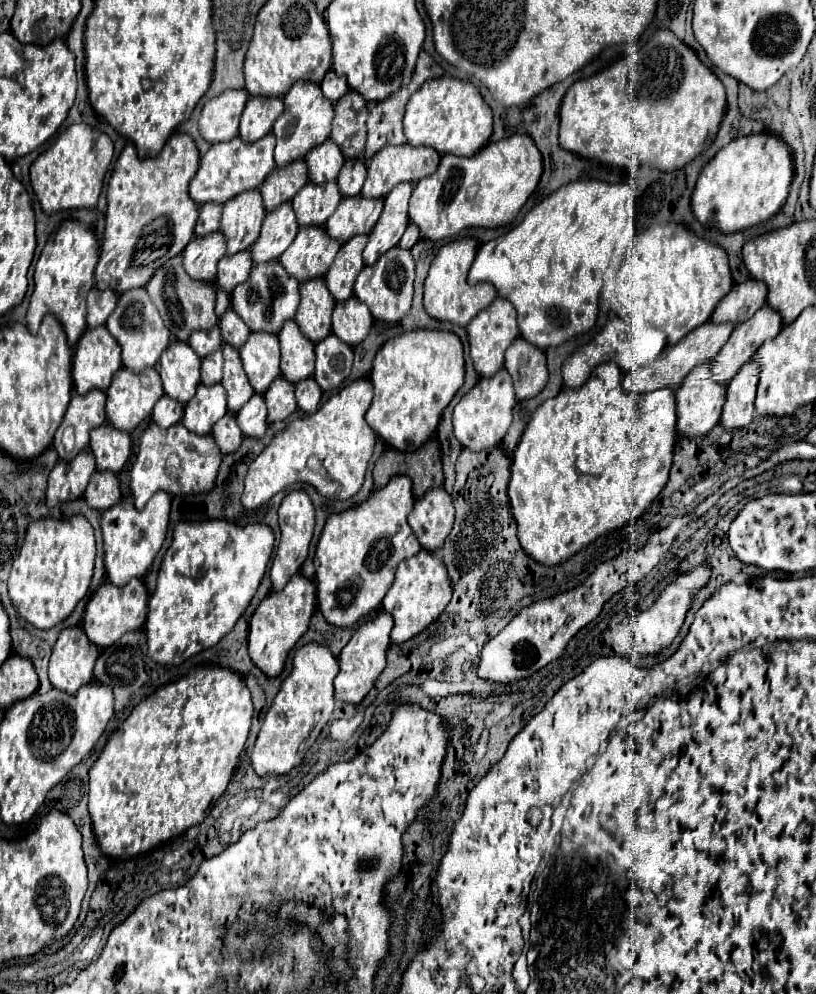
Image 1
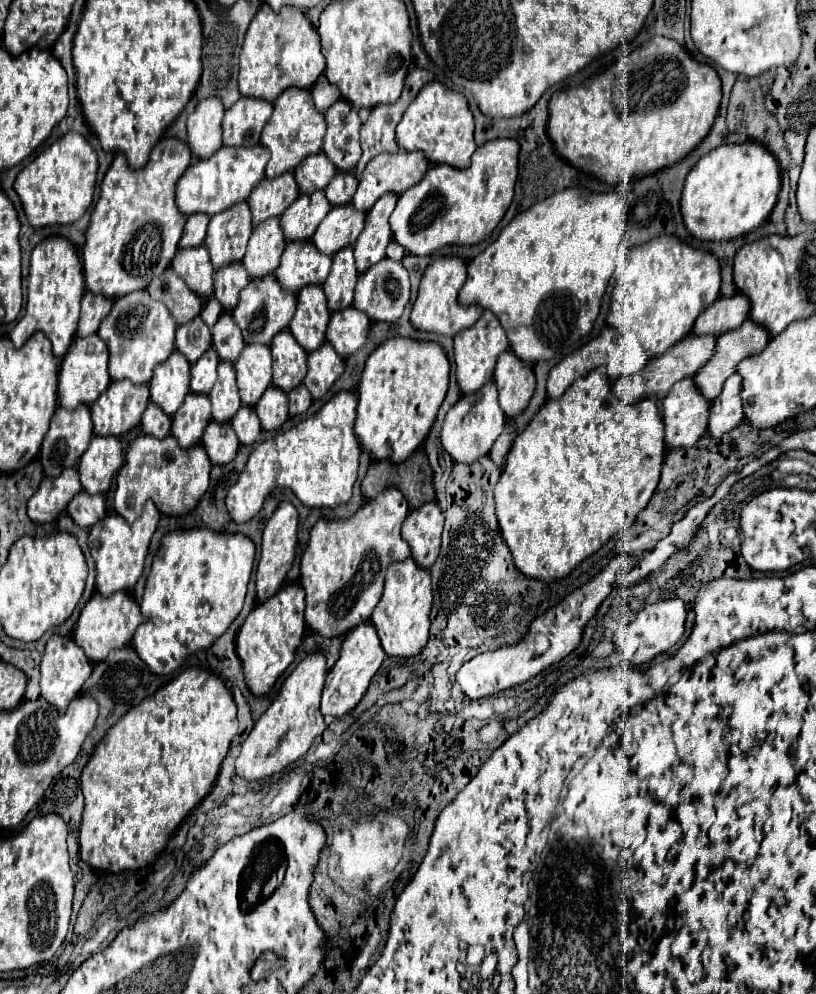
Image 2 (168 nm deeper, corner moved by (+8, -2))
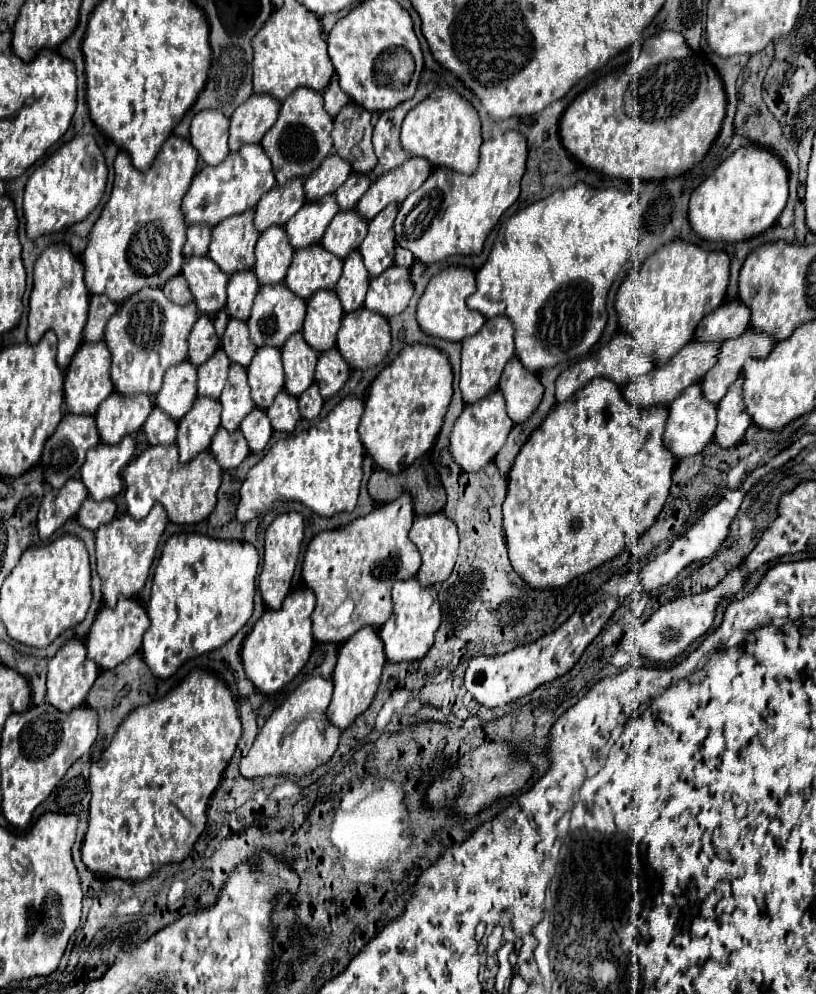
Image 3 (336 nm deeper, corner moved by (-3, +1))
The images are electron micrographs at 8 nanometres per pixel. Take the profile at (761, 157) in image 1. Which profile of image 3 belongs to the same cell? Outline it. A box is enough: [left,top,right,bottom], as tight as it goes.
[688,145,788,241]

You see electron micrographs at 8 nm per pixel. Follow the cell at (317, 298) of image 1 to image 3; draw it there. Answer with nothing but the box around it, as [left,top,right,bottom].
[302,291,344,353]

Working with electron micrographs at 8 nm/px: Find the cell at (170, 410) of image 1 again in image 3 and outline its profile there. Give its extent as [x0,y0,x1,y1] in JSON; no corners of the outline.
[144,407,176,445]

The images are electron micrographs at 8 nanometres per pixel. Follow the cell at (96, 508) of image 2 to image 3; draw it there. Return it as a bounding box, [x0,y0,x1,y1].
[78,499,116,531]

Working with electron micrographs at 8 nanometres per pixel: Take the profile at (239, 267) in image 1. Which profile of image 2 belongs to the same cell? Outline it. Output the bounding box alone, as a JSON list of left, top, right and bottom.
[213,262,249,310]

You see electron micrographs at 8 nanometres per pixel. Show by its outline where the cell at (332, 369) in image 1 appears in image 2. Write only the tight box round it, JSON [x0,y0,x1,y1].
[303,342,345,400]

